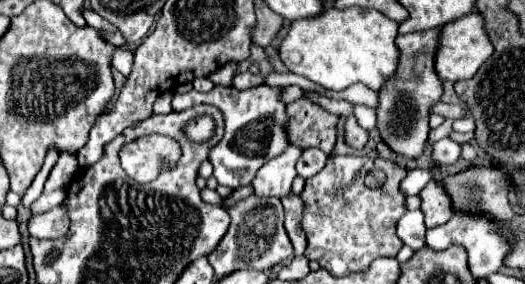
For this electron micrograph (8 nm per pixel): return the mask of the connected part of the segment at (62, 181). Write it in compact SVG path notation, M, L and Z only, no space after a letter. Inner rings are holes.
M65 152L59 156L57 164L53 166L47 182L45 182L45 188L43 188L43 194L31 204L31 214L45 214L49 212L51 208L55 208L67 194L67 186L71 182L71 178L75 176L75 172L79 170L79 164L77 164L77 158L75 156L67 156Z

